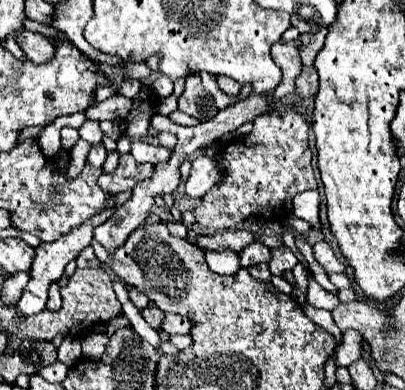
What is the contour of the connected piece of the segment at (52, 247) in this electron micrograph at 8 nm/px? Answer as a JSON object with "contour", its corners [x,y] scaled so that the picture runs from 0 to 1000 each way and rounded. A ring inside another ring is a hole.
{"contour":[[[264,497],[264,523],[254,533],[254,544],[240,544],[235,554],[225,554],[225,564],[205,569],[190,590],[178,590],[165,603],[151,605],[143,615],[119,623],[101,621],[99,628],[86,636],[86,662],[81,667],[77,695],[74,695],[74,718],[57,744],[57,759],[52,769],[42,774],[42,790],[47,790],[47,810],[77,810],[77,805],[91,805],[111,790],[111,774],[116,774],[116,744],[131,723],[141,723],[146,713],[158,703],[160,685],[175,667],[185,667],[198,651],[200,641],[210,631],[225,626],[230,615],[230,585],[254,574],[259,564],[269,564],[269,554],[279,549],[279,538],[289,533],[289,518],[284,518],[284,503],[279,497]]]}

